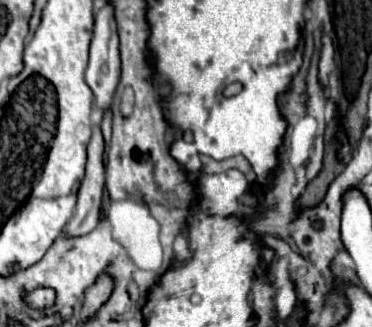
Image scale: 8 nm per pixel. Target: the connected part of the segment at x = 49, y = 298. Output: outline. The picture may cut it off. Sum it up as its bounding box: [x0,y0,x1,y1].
[23,287,55,311]

